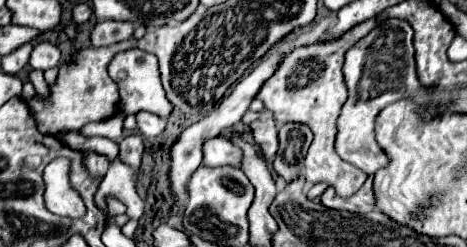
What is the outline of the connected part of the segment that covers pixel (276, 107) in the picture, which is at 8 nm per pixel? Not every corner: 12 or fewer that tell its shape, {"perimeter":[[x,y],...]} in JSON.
{"perimeter":[[353,29],[293,49],[257,95],[315,139],[306,183],[351,197],[367,179],[339,159],[341,65]]}

